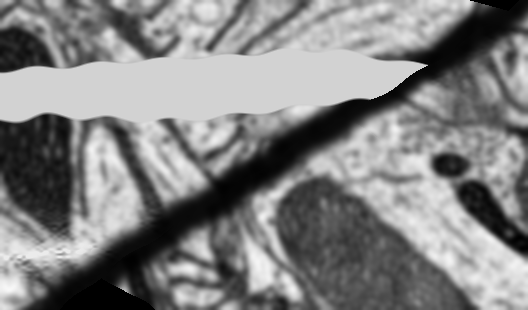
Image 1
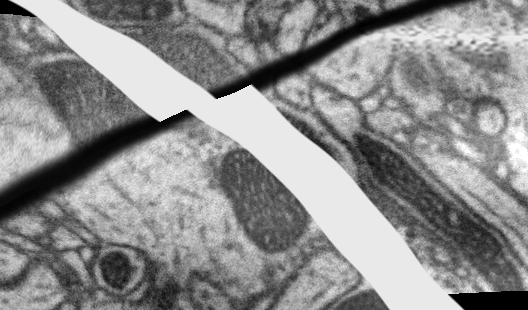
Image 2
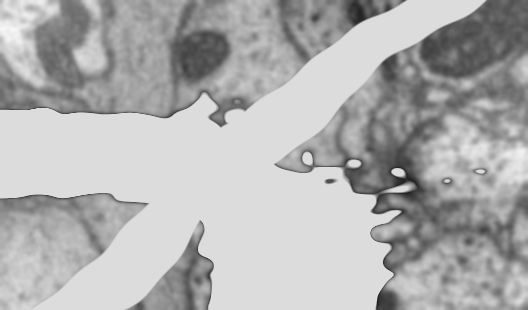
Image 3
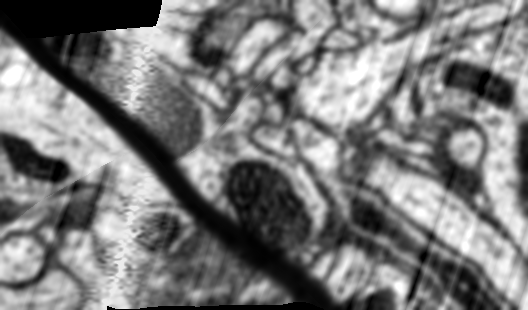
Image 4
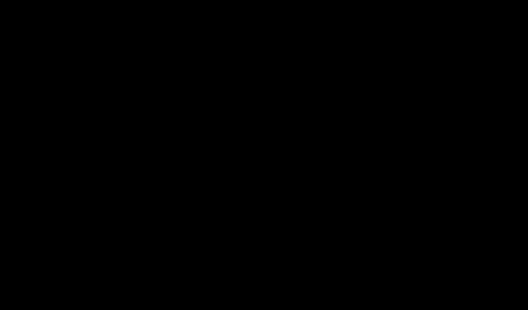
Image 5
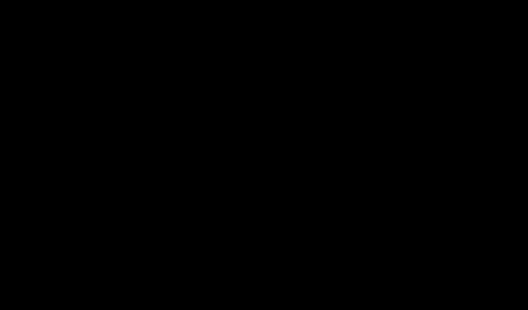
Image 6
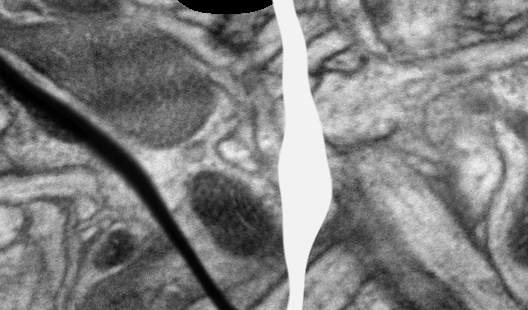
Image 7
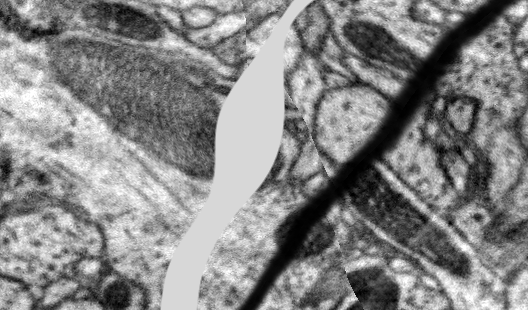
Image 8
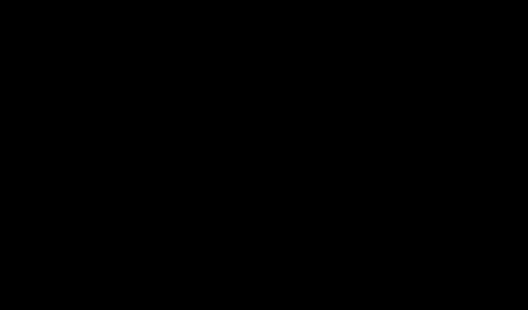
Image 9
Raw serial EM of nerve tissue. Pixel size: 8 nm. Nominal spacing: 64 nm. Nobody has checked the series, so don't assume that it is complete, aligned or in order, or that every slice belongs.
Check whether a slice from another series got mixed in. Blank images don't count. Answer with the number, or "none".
3

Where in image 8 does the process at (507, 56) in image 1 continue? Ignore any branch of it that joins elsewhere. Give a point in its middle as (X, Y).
(2, 300)

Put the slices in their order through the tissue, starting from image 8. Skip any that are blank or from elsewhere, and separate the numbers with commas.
8, 2, 4, 7, 1

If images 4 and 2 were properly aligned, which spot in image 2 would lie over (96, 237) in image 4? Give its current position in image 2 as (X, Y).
(58, 242)

